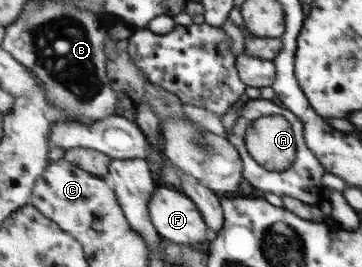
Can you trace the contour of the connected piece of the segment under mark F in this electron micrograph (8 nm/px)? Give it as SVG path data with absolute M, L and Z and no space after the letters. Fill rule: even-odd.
M156 185L149 204L151 221L165 241L197 245L211 241L215 233L207 227L202 212L186 192Z

